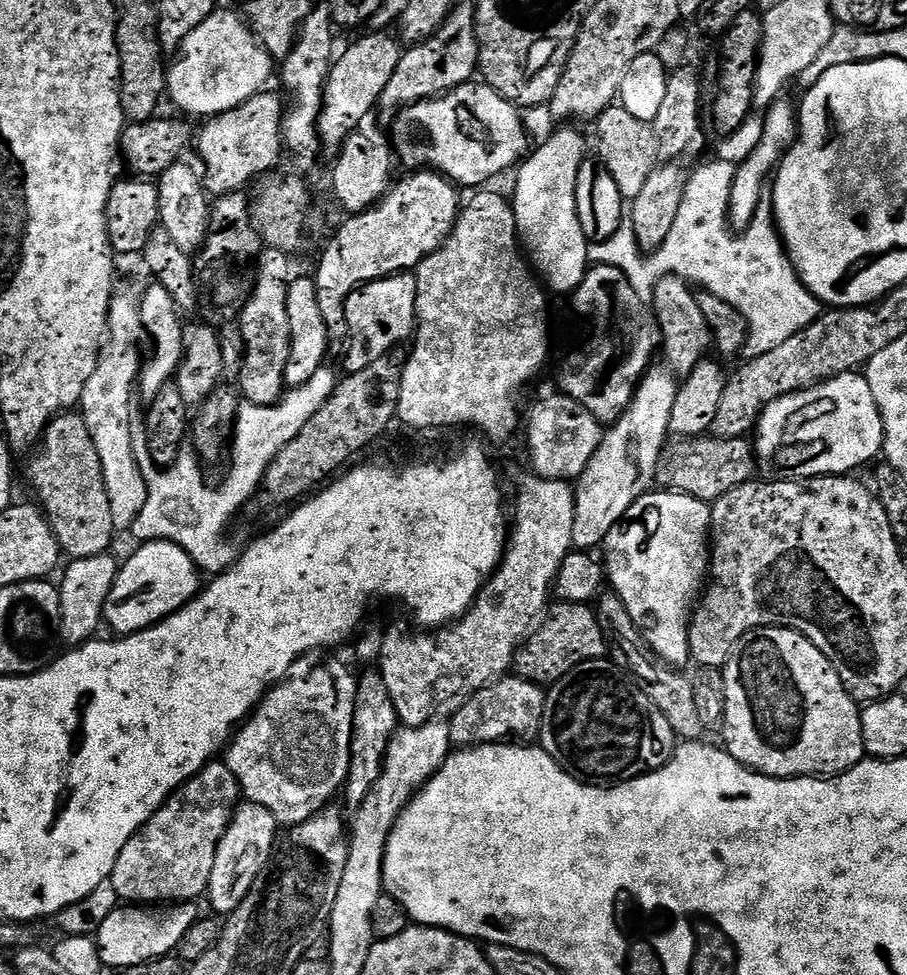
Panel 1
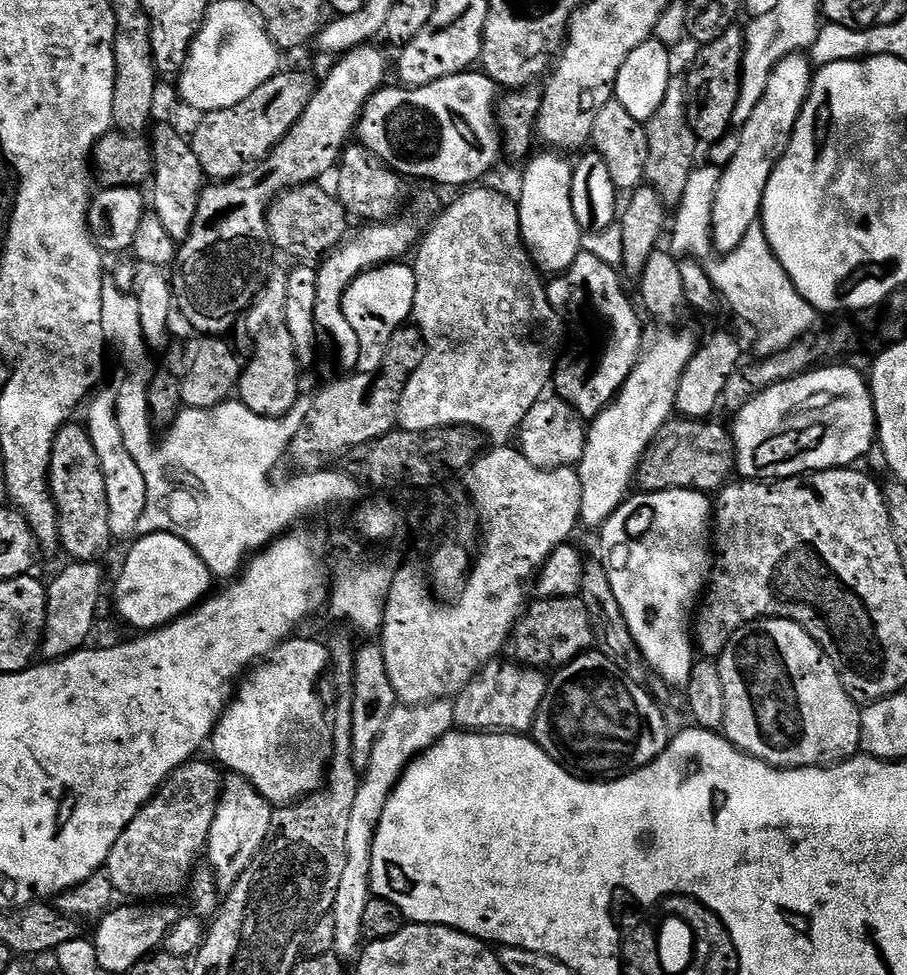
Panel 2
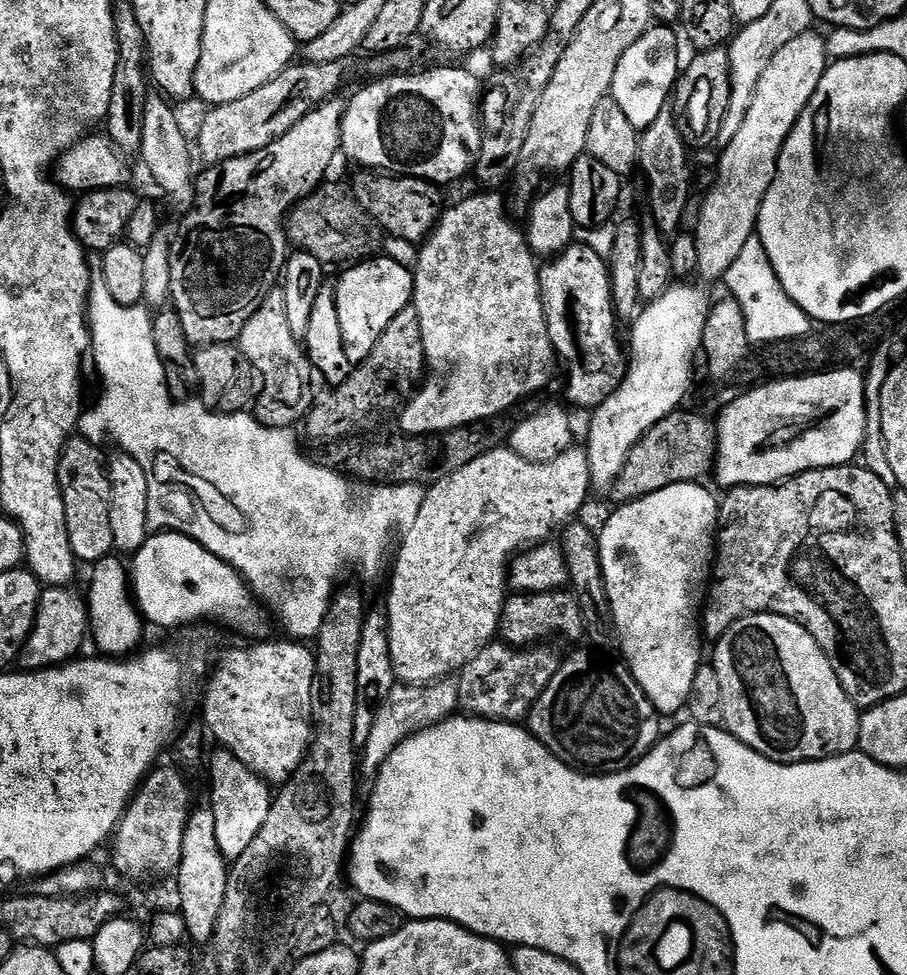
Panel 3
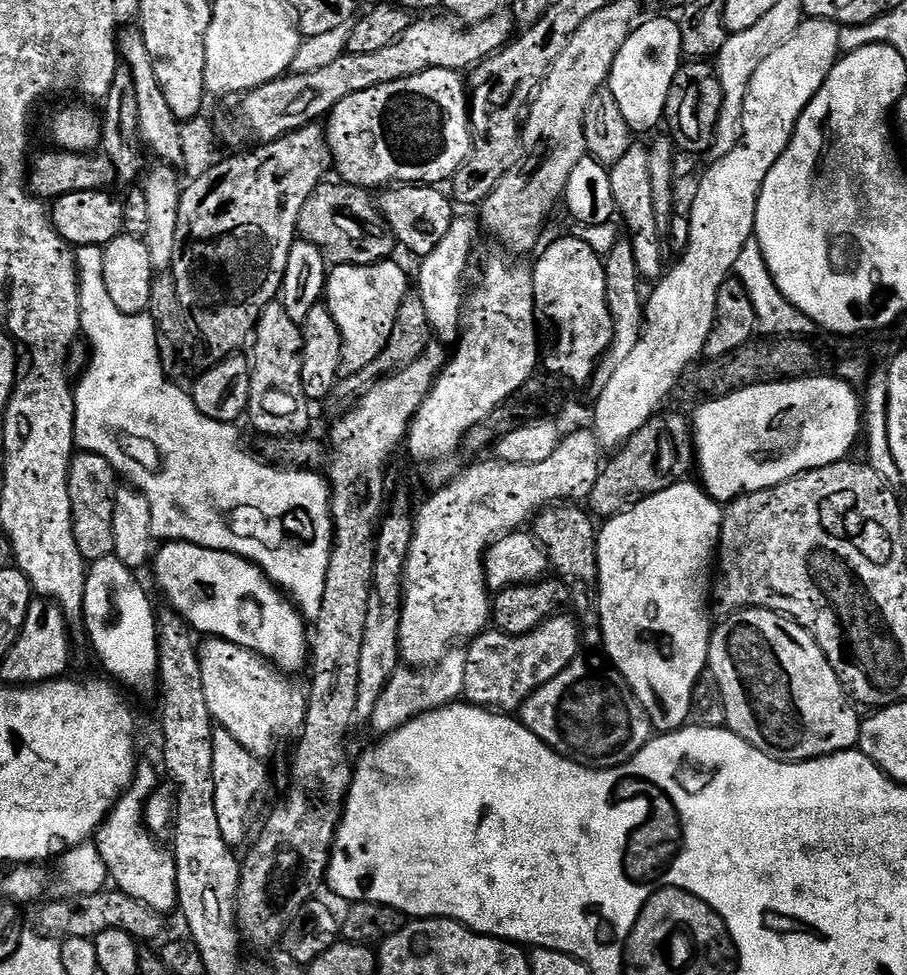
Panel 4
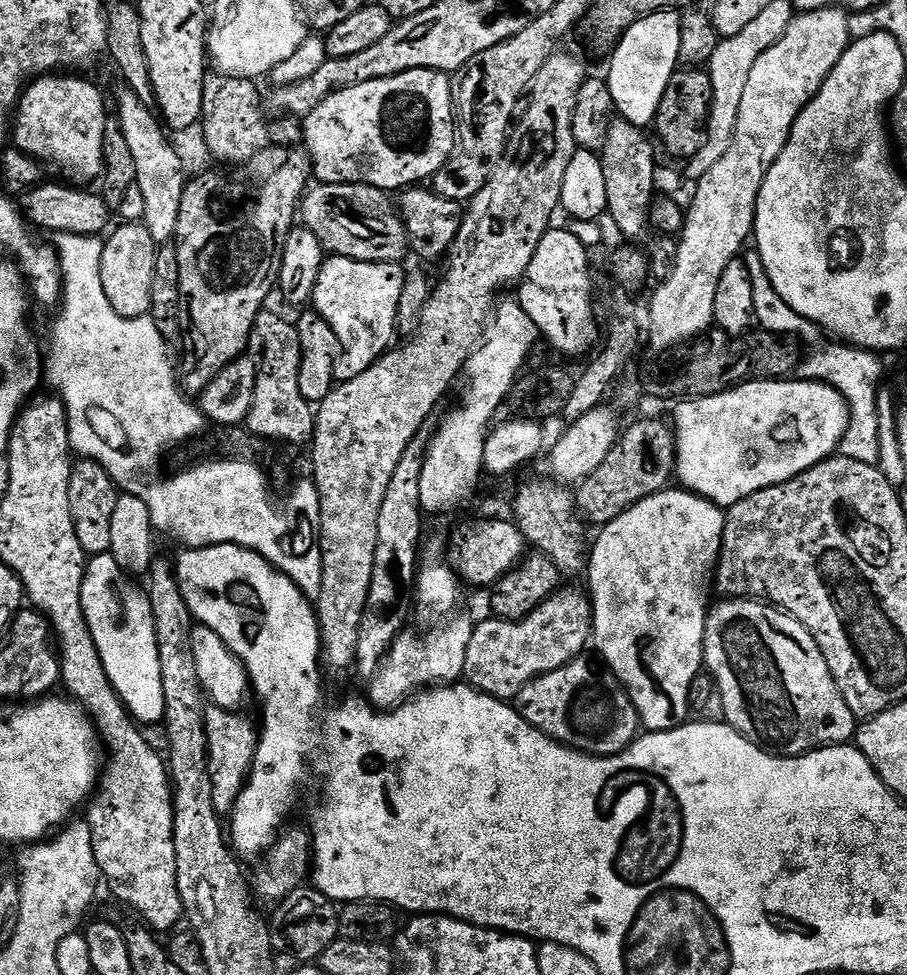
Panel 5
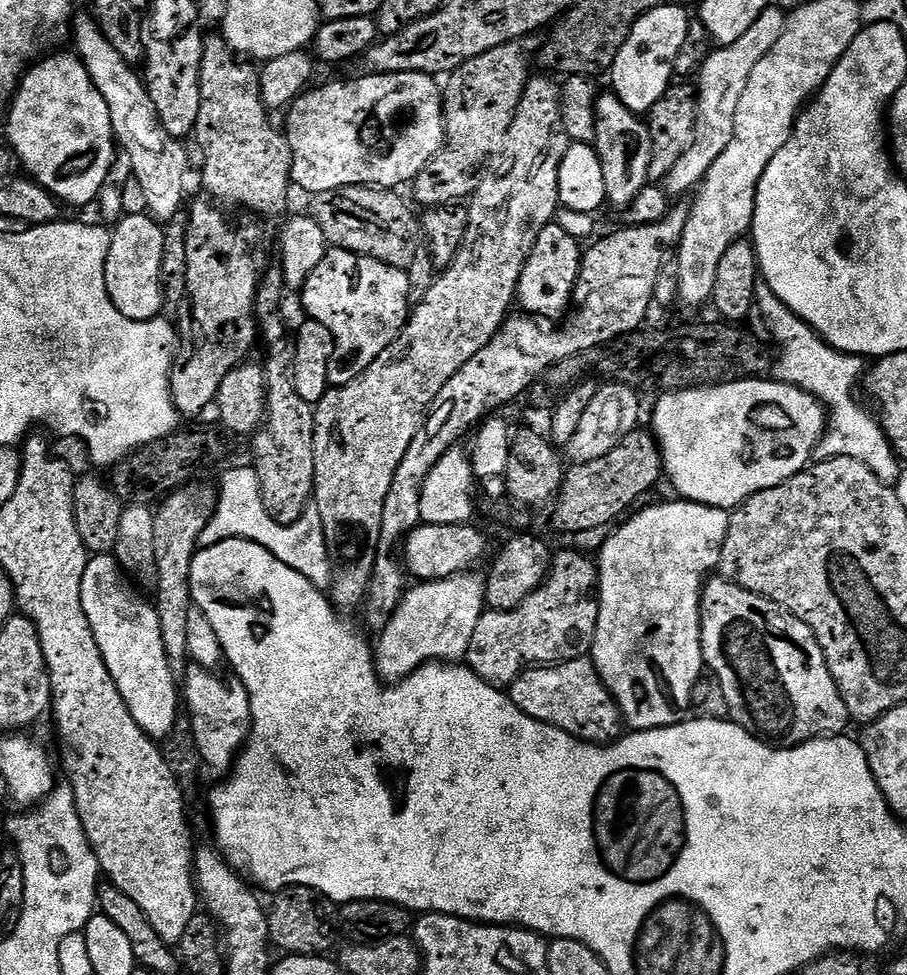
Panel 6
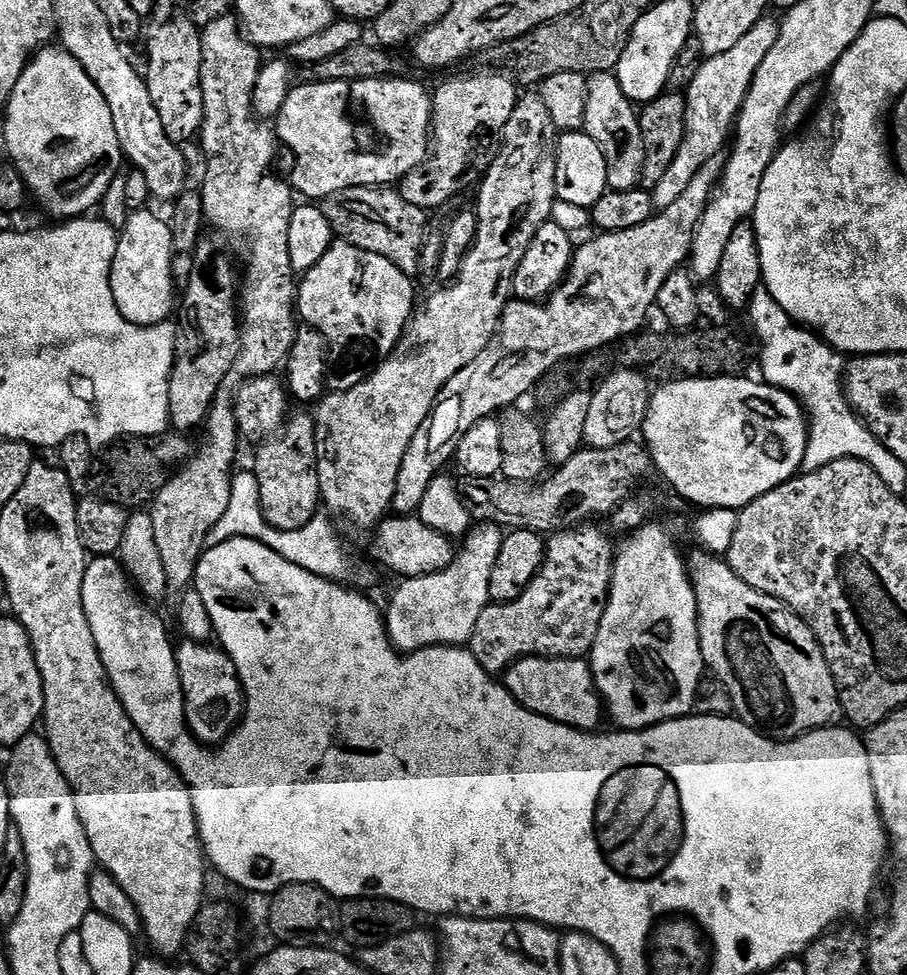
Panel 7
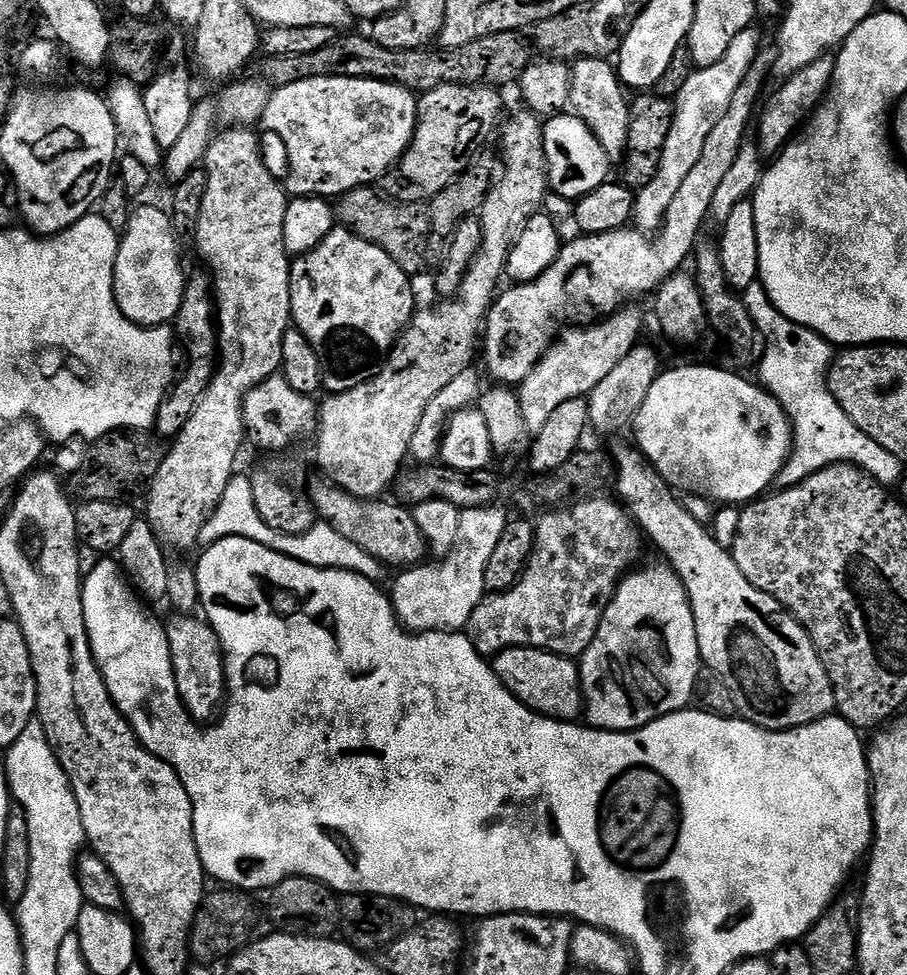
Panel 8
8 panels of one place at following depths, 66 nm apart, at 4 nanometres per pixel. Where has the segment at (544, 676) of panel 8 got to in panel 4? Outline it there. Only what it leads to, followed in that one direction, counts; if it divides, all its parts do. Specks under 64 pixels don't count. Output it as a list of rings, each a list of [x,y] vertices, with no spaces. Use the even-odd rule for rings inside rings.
[[[576,656],[562,674],[550,678],[550,682],[526,698],[518,719],[543,744],[550,745],[567,760],[583,764],[585,768],[617,768],[648,745],[654,729],[626,678],[600,656]]]

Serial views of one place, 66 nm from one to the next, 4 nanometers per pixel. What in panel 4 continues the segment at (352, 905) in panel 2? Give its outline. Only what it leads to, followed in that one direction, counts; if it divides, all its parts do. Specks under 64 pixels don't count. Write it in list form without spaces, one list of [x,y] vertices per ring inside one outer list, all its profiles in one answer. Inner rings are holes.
[[[448,650],[444,657],[427,668],[401,666],[386,682],[386,690],[382,690],[382,698],[378,698],[378,706],[374,706],[370,727],[376,734],[387,734],[398,730],[406,722],[413,720],[424,712],[433,712],[448,704],[455,704],[464,695],[466,682],[466,651]]]

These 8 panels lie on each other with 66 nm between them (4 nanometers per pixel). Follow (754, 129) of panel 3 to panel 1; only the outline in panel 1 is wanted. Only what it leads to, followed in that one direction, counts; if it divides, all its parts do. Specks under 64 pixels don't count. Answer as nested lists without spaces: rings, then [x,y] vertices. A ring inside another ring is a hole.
[[[781,98],[772,105],[771,108],[767,109],[763,113],[762,119],[764,121],[764,129],[762,130],[762,138],[758,142],[758,146],[750,158],[746,158],[742,164],[737,167],[736,177],[732,183],[732,189],[730,190],[730,202],[728,203],[728,218],[731,227],[736,230],[743,230],[750,226],[750,222],[754,218],[754,214],[758,210],[758,206],[762,203],[763,194],[766,192],[766,184],[764,188],[764,179],[771,177],[775,173],[779,163],[784,159],[789,148],[796,143],[798,139],[798,112],[795,107],[792,108],[786,102],[787,99]]]

